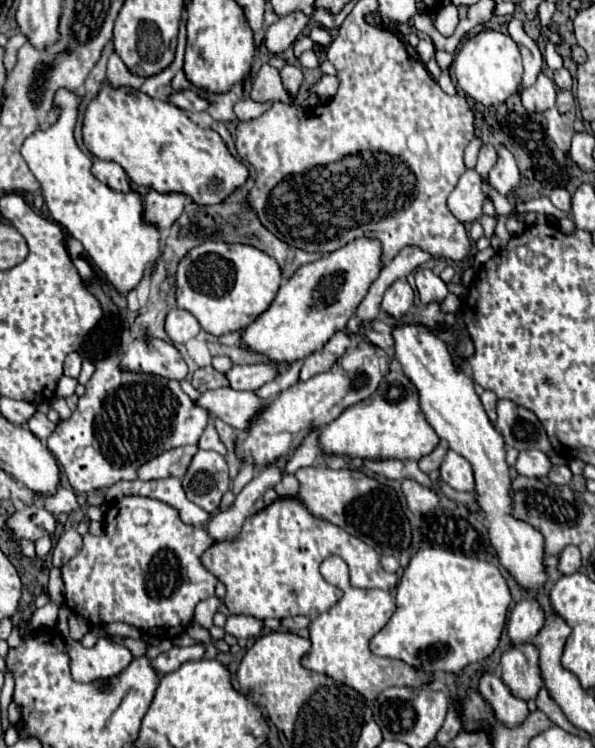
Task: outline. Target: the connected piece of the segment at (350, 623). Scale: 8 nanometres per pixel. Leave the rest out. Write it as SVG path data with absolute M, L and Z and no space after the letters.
M347 588L343 598L331 606L327 612L319 614L309 624L311 650L301 658L301 664L307 670L327 674L337 682L343 682L355 688L367 700L375 700L383 688L389 686L425 686L429 682L423 672L407 668L401 660L381 658L369 650L369 640L387 624L395 614L395 598L385 590L361 590Z

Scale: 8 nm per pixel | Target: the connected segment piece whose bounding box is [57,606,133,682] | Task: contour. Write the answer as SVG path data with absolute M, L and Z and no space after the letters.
M59 608L59 626L57 630L67 640L67 652L71 656L71 674L77 682L93 682L93 680L105 680L111 676L117 676L121 670L129 666L133 660L133 654L129 648L113 644L107 638L99 638L93 648L83 648L79 642L73 642L69 638L67 628L67 608Z

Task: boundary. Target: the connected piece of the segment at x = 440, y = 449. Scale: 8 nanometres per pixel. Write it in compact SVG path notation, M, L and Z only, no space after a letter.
M441 442L431 454L427 454L425 458L421 458L419 460L419 468L425 472L425 474L431 474L431 472L435 472L435 470L439 470L439 466L441 466L441 462L443 462L443 458L445 458L445 454L447 454L447 444L445 442Z

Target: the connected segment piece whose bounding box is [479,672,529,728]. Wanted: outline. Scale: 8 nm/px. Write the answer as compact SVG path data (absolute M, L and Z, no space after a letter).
M483 672L479 680L479 692L493 706L497 720L503 722L505 726L513 728L515 724L521 724L523 716L527 716L529 712L527 702L513 696L513 692L495 672Z

